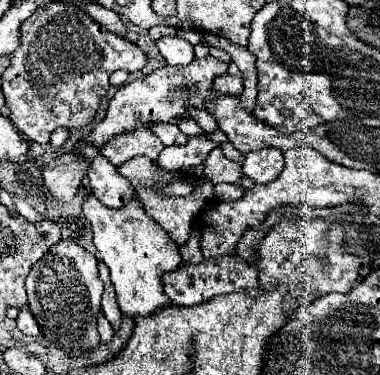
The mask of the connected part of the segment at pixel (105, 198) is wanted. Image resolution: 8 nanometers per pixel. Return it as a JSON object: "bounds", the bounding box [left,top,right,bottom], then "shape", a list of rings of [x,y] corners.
{"bounds":[76,143,136,209],"shape":[[[86,143],[76,145],[78,151],[82,151],[82,155],[90,155],[90,159],[94,159],[94,167],[90,169],[88,175],[88,185],[102,205],[106,205],[108,209],[120,209],[136,197],[134,187],[118,173],[118,169],[112,163],[108,163],[104,155],[96,153]]]}

